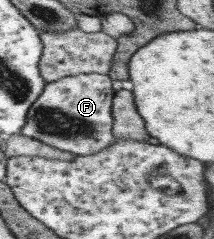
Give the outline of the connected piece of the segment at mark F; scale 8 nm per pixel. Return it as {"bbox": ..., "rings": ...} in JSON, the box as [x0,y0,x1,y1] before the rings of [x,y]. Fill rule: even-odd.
{"bbox":[18,74,117,155],"rings":[[[77,74],[60,78],[56,82],[49,82],[44,87],[42,94],[34,101],[27,114],[24,128],[18,134],[40,140],[54,148],[71,152],[76,155],[89,155],[99,153],[100,150],[110,146],[117,139],[112,133],[113,116],[111,104],[115,91],[112,89],[112,78],[107,74]]]}

